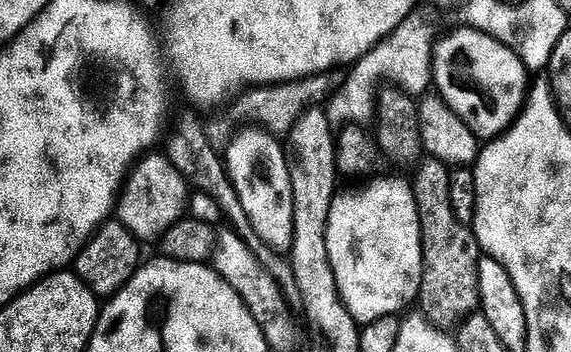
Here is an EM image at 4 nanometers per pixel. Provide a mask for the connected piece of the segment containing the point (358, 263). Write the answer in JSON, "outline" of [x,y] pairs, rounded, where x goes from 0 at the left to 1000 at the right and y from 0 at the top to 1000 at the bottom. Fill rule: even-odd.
{"outline":[[[662,506],[629,540],[602,540],[587,548],[571,673],[574,727],[599,858],[629,920],[657,915],[681,892],[702,895],[718,875],[709,869],[732,858],[732,821],[739,804],[739,651],[723,526],[697,506]]]}

